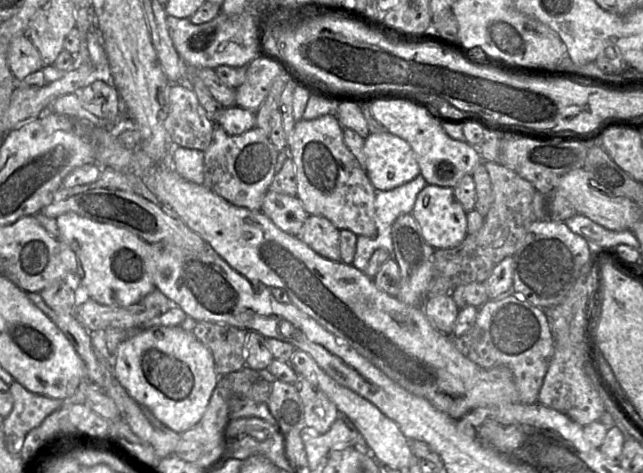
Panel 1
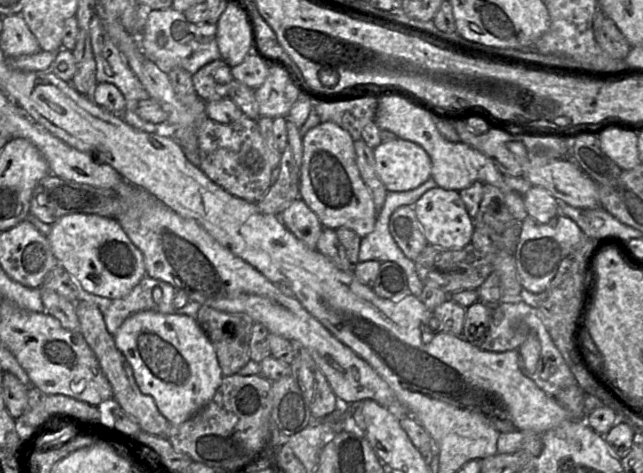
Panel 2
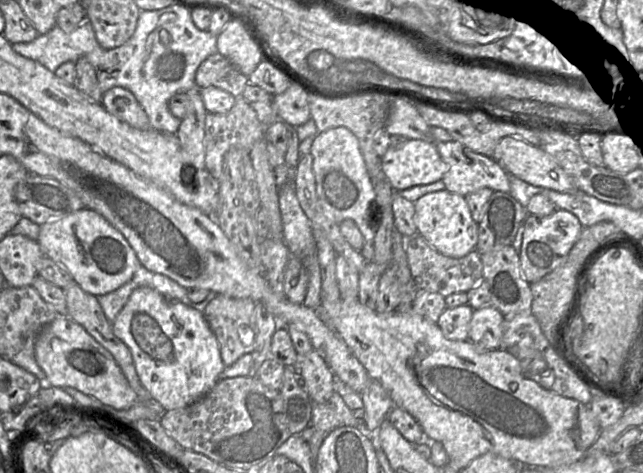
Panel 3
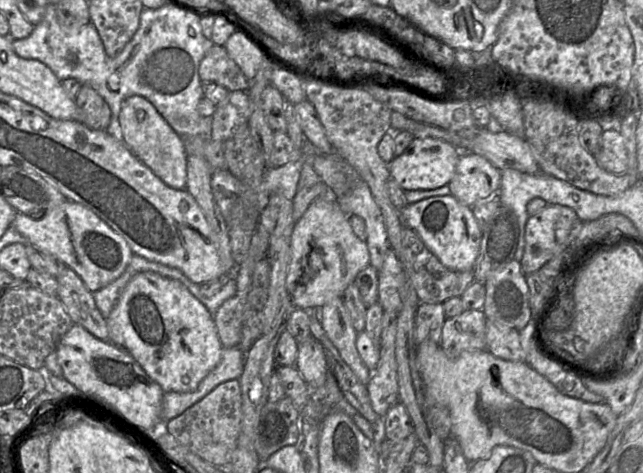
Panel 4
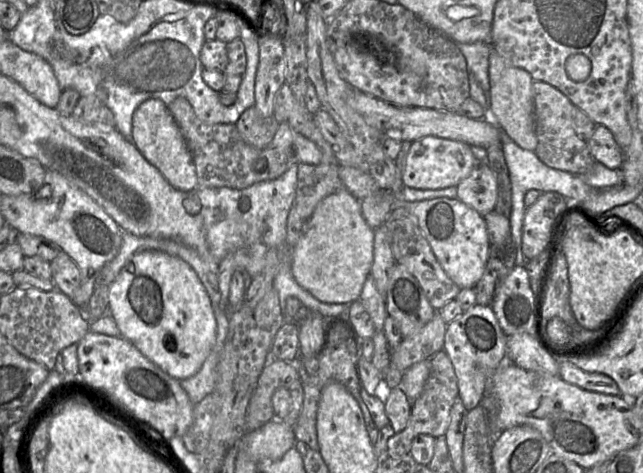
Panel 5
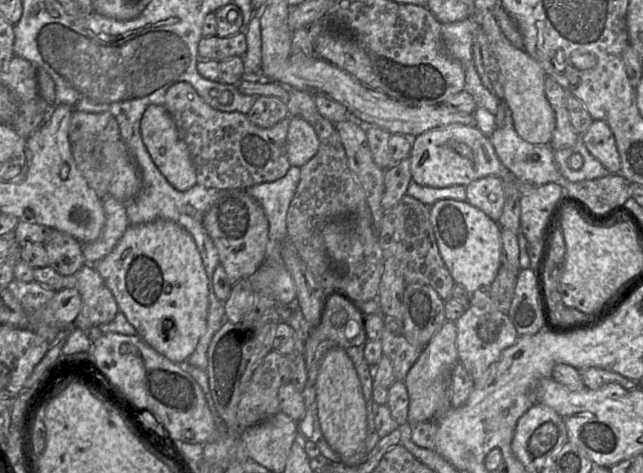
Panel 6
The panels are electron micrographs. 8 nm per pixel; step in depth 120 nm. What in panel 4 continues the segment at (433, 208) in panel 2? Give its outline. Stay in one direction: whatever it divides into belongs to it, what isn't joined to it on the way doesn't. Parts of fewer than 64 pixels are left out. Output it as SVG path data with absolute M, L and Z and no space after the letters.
M450 194L410 203L399 212L404 224L417 232L445 267L453 271L473 270L480 251L482 229L469 206Z

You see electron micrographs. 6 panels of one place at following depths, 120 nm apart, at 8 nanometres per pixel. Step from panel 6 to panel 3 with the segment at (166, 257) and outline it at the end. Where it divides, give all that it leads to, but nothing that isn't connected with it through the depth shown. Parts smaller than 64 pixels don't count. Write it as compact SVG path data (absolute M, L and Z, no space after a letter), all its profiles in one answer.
M149 287L135 289L112 323L112 330L130 350L140 383L165 411L187 407L204 398L218 383L225 368L218 341L202 312L169 300Z

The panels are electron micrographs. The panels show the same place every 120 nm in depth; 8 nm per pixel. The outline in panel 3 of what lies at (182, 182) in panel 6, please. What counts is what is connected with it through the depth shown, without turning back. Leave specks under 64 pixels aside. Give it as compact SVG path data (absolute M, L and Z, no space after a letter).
M113 87L102 95L102 106L130 126L150 129L149 118L133 93L122 87Z

